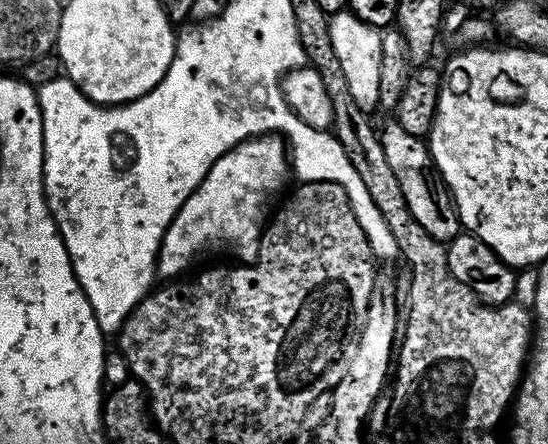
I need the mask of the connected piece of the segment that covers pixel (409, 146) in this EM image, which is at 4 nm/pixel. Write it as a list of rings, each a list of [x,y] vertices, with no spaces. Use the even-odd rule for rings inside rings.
[[[389,121],[385,128],[382,126],[379,138],[383,143],[383,153],[387,153],[387,165],[391,165],[391,173],[395,173],[395,181],[399,181],[399,189],[403,189],[407,209],[411,209],[415,221],[419,221],[419,225],[423,225],[431,237],[452,241],[463,226],[457,217],[453,196],[433,165],[426,140],[420,135],[407,133],[407,129],[403,129],[403,125],[396,121]]]

